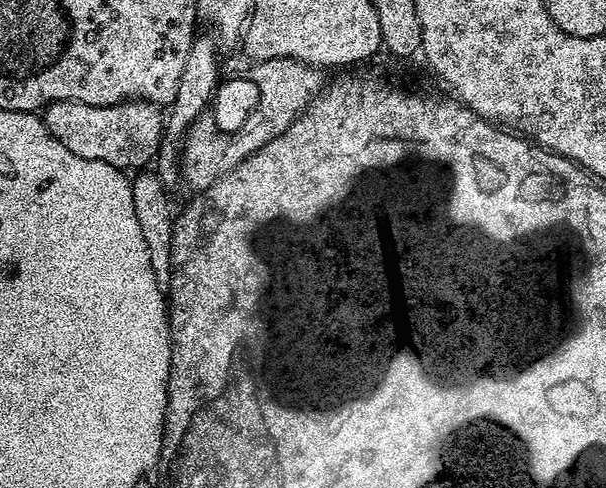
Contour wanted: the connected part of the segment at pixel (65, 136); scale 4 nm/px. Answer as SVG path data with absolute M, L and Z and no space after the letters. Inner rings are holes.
M54 101L46 106L42 119L47 130L73 155L97 159L124 171L139 171L156 160L165 133L160 106L150 101L122 101L116 105L86 105L80 101ZM131 168L131 169L130 169Z

